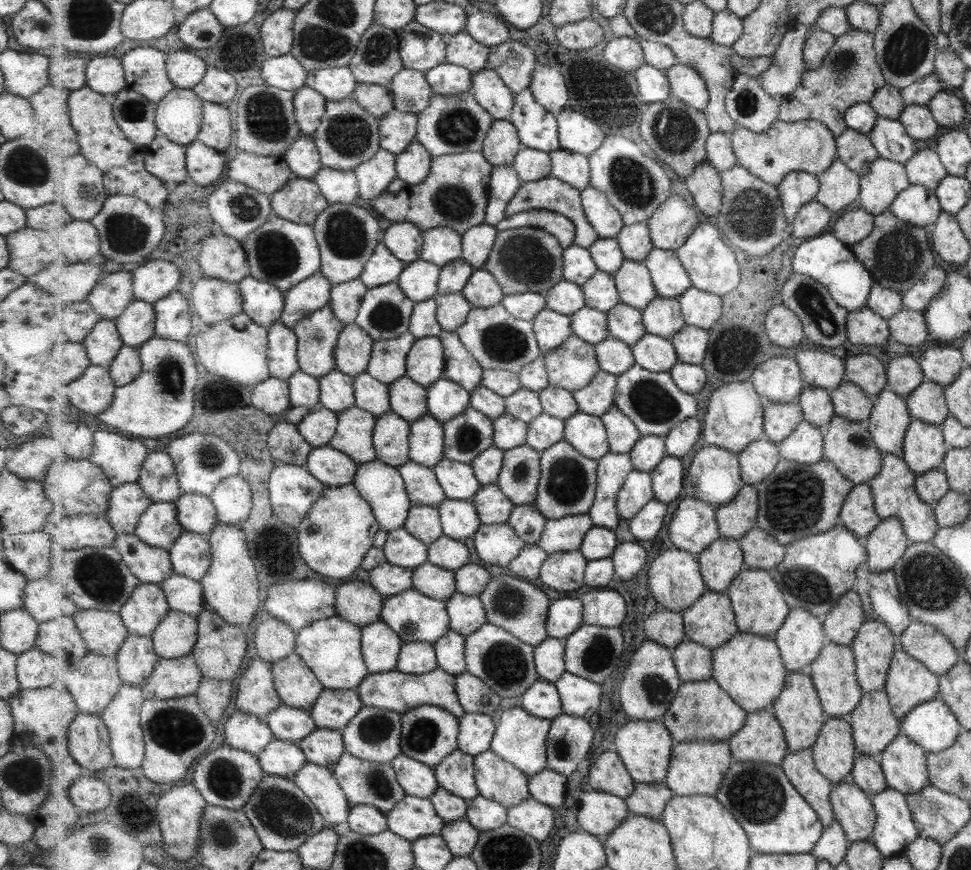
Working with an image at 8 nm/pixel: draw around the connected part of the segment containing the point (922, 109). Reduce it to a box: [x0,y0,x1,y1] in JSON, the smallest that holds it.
[897,104,939,140]

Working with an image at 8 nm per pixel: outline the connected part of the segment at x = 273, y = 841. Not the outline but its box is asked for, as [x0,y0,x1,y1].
[243,774,328,851]

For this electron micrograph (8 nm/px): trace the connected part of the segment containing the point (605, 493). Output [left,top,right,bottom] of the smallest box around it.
[588,452,635,531]

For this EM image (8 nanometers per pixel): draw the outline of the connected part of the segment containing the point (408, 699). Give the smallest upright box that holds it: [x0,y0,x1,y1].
[357,668,466,718]

